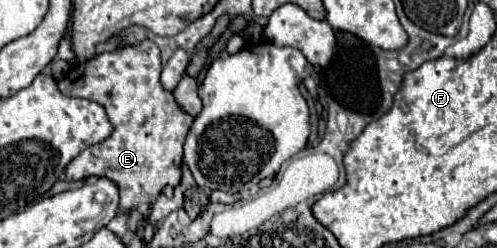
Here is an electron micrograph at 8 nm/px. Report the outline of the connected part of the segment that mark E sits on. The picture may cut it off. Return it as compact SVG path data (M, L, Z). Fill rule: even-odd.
M144 40L138 46L128 46L122 48L120 52L104 52L94 56L84 64L82 74L78 80L68 82L68 78L58 80L58 88L62 94L72 96L72 98L86 98L92 102L98 102L104 106L114 132L108 140L100 144L100 148L86 148L80 152L68 166L66 166L66 180L76 182L76 180L86 180L88 176L104 176L120 188L120 210L136 208L138 204L152 204L160 190L164 186L176 186L180 182L180 162L182 162L182 144L186 140L186 134L192 124L192 116L184 114L176 102L174 96L164 90L160 84L160 52L152 40ZM128 92L138 92L138 96L144 98L132 98Z

